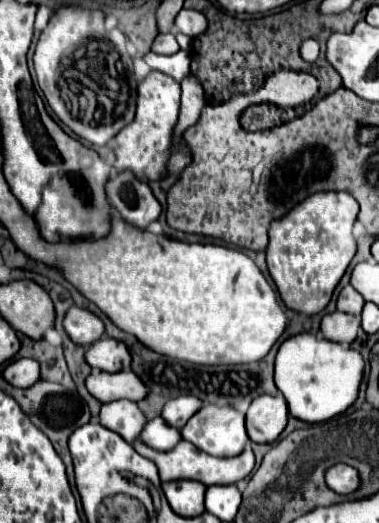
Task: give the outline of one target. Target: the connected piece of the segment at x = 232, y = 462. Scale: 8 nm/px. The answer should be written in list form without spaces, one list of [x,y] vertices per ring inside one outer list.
[[[135,440],[133,442],[133,448],[141,456],[149,458],[151,462],[155,462],[155,466],[157,466],[159,476],[161,476],[163,482],[169,482],[169,480],[197,480],[197,482],[201,482],[205,486],[213,486],[213,484],[237,484],[239,480],[243,480],[245,476],[249,476],[251,470],[253,470],[253,466],[255,466],[255,456],[253,456],[253,450],[251,448],[243,450],[239,456],[233,456],[233,458],[217,458],[217,456],[211,456],[207,452],[201,452],[193,444],[189,444],[187,440],[181,440],[169,452],[153,450],[145,442],[141,442],[141,440]]]

